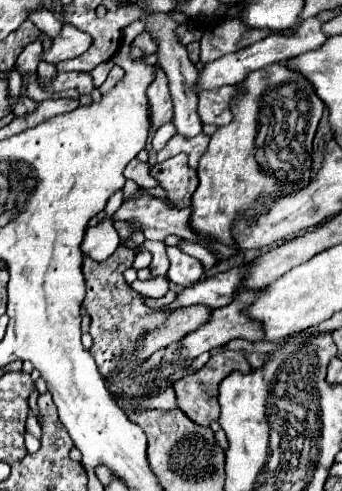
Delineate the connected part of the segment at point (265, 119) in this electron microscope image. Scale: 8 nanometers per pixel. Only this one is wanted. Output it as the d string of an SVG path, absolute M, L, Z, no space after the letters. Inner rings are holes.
M286 64L248 74L246 82L238 84L238 92L232 96L232 122L216 128L196 168L200 184L192 196L194 214L190 224L194 232L236 246L230 228L240 212L254 208L258 198L292 194L304 188L312 176L312 138L324 108L324 102L314 94L314 86L302 74L288 70ZM260 128L268 132L268 140L262 144L256 140Z

